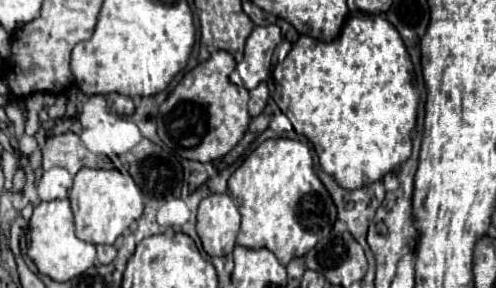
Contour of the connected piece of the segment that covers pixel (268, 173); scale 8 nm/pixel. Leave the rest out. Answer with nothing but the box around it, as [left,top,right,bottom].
[228,138,336,264]

